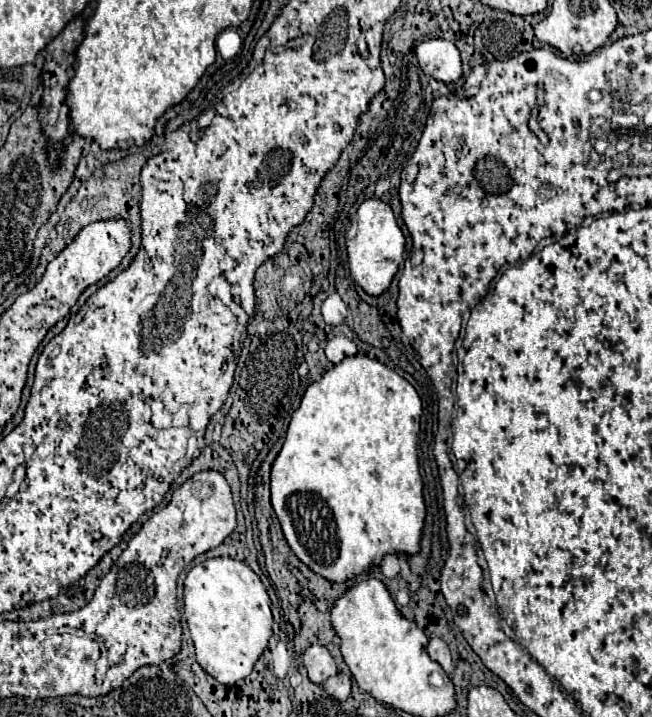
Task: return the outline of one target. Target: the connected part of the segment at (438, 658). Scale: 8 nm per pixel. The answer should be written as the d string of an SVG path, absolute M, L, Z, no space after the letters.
M432 637L432 639L428 641L426 651L428 651L430 659L436 661L436 663L440 663L442 669L444 669L446 673L452 673L452 671L454 671L452 657L450 657L450 651L448 651L448 645L446 645L440 637Z

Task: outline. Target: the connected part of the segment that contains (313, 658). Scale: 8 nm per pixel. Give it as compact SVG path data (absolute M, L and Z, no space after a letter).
M312 645L304 651L304 667L308 671L308 677L310 681L322 685L328 677L336 675L338 669L336 669L336 663L330 655L330 651L326 647L320 647L320 645Z

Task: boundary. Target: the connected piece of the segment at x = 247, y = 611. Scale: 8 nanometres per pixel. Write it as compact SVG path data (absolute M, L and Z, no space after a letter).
M214 557L192 567L184 579L184 617L196 647L196 661L222 685L244 679L272 635L270 597L260 577L232 557Z

